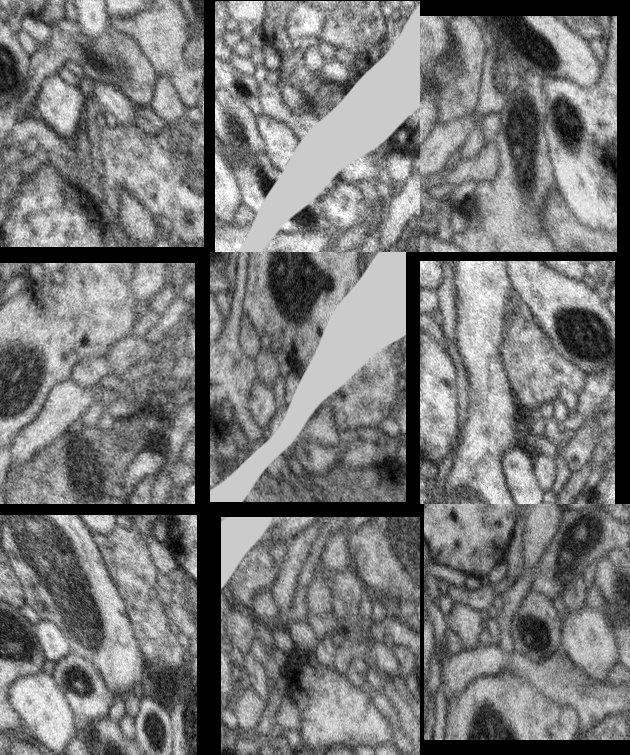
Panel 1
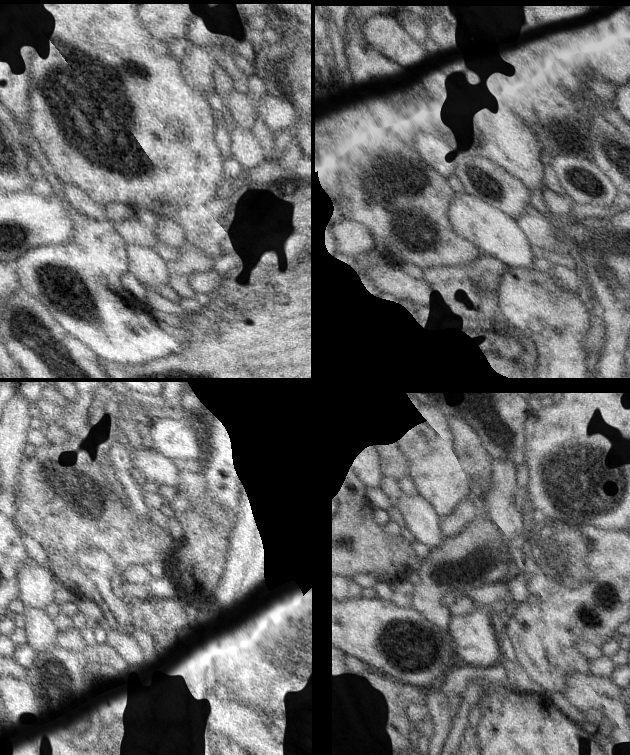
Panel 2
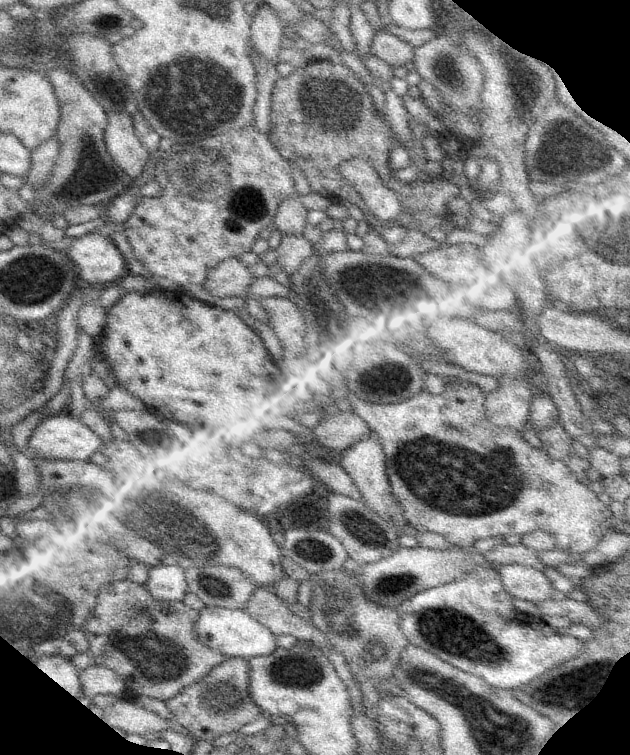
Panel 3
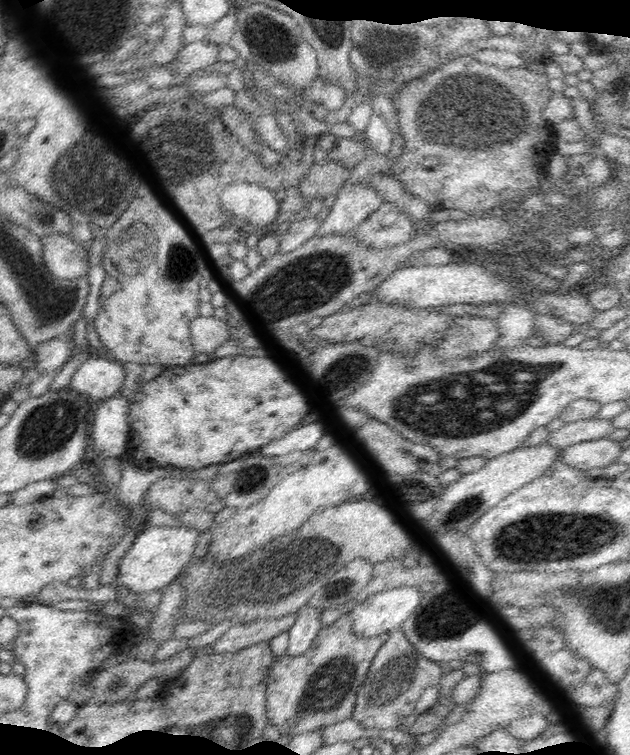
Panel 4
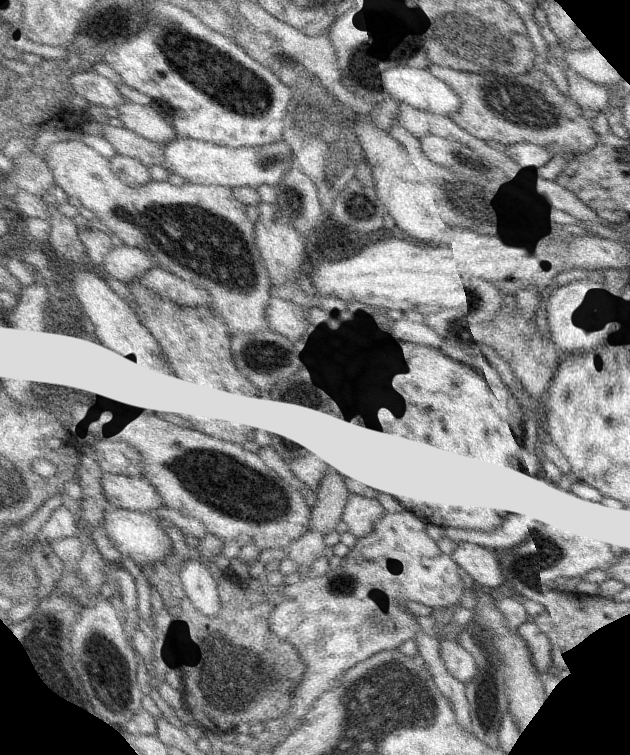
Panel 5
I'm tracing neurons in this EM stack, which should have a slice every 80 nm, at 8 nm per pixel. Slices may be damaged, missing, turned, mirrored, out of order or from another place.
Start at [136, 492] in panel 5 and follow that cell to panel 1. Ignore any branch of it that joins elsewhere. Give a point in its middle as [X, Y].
[284, 152]

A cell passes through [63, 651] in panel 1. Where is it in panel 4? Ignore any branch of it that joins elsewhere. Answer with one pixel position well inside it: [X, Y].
[304, 631]

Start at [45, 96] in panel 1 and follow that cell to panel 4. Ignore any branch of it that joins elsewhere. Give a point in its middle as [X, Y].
[100, 378]

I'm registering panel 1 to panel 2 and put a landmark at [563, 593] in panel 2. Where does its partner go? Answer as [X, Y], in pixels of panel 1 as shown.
[180, 186]

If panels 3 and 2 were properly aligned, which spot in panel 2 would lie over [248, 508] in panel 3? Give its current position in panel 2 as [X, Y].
[521, 115]

